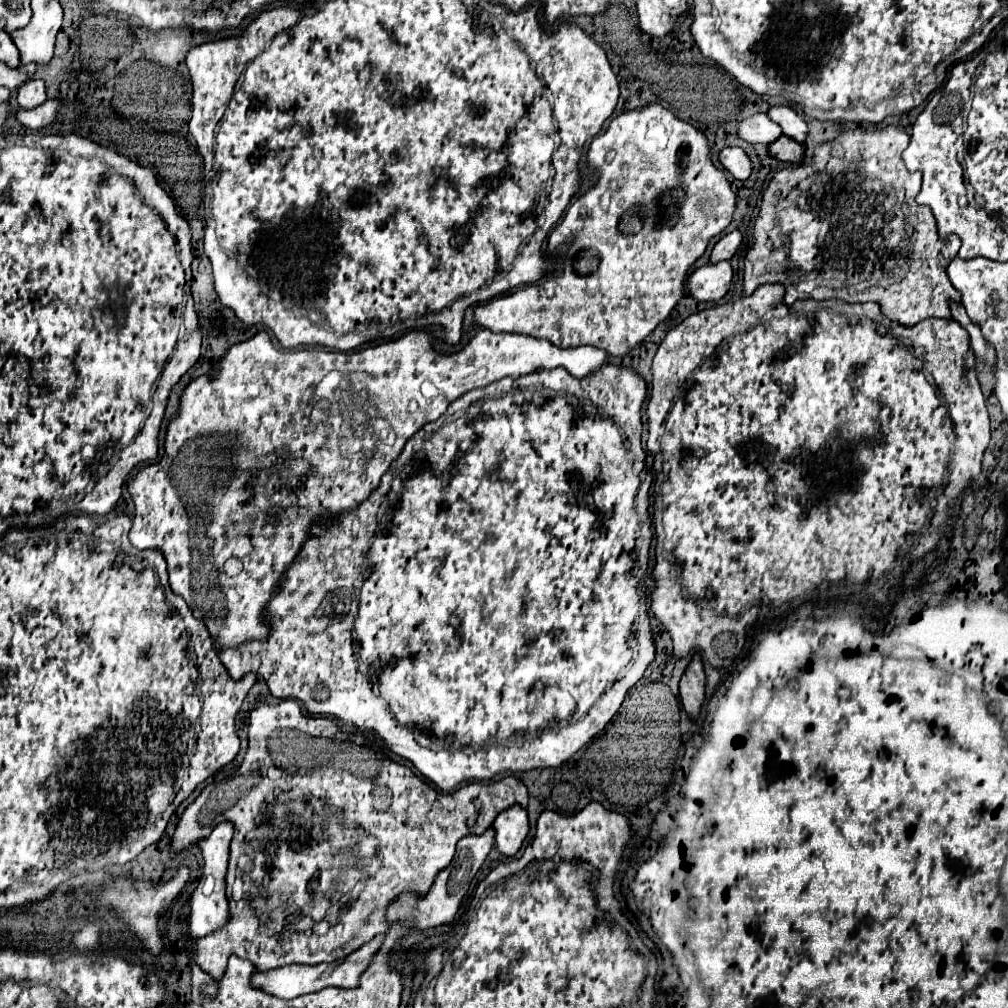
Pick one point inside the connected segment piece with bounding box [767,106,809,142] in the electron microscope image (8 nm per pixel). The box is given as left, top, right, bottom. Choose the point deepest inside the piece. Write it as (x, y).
(793, 125)

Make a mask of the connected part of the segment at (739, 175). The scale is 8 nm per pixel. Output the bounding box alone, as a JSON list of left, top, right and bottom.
[719,148,753,180]

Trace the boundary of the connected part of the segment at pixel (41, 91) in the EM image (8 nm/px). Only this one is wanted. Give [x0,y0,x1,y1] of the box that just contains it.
[17,80,47,110]

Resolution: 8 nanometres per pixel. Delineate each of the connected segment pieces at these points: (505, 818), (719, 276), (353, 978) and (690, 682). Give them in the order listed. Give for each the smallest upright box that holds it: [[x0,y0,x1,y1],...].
[[495,806,529,856],[689,262,733,302],[253,934,383,1000],[679,654,705,718]]

